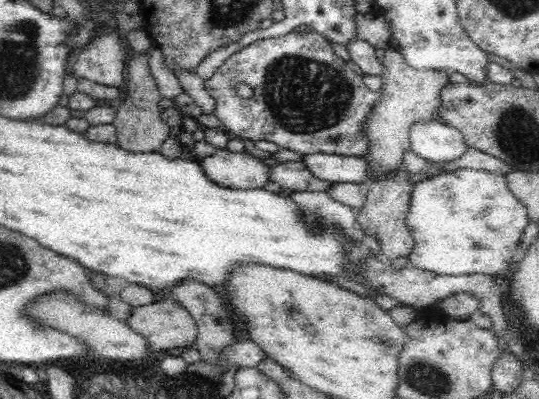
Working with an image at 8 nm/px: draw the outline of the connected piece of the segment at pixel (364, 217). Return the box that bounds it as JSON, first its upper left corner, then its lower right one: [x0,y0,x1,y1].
[355,171,415,262]

